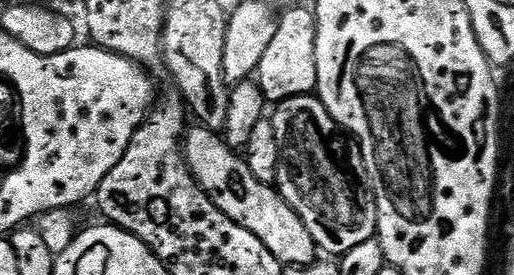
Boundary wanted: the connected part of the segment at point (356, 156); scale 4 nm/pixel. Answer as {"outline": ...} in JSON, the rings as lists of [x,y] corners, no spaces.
{"outline":[[[316,95],[296,96],[280,101],[277,113],[271,116],[275,126],[275,138],[279,142],[277,183],[275,185],[283,199],[293,207],[295,214],[303,218],[303,226],[311,234],[318,249],[333,258],[346,256],[355,246],[374,239],[377,235],[377,207],[369,182],[365,179],[365,163],[361,150],[352,136],[331,118]]]}

